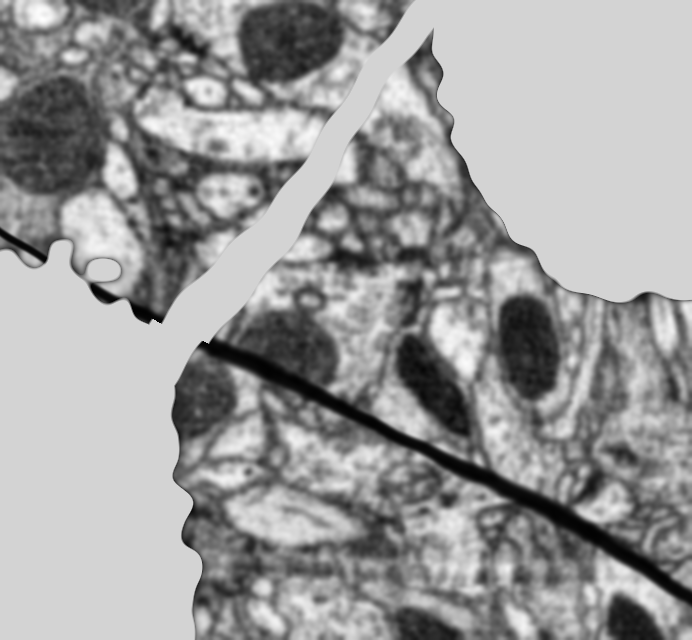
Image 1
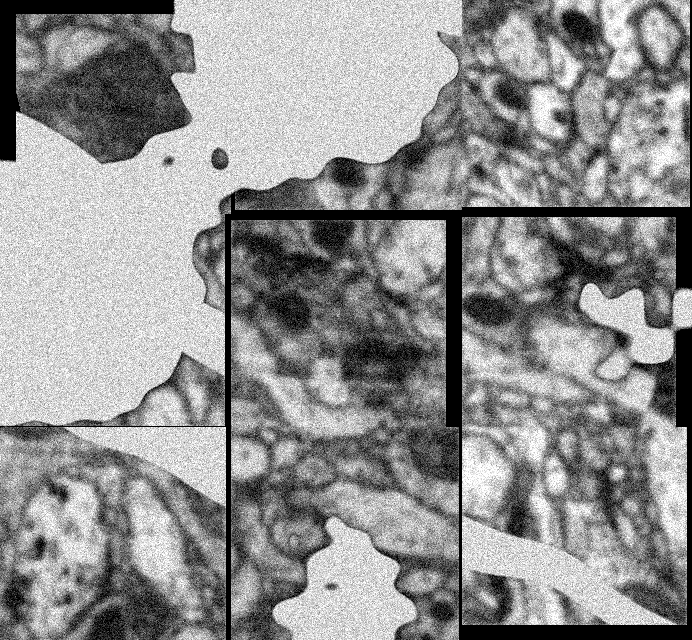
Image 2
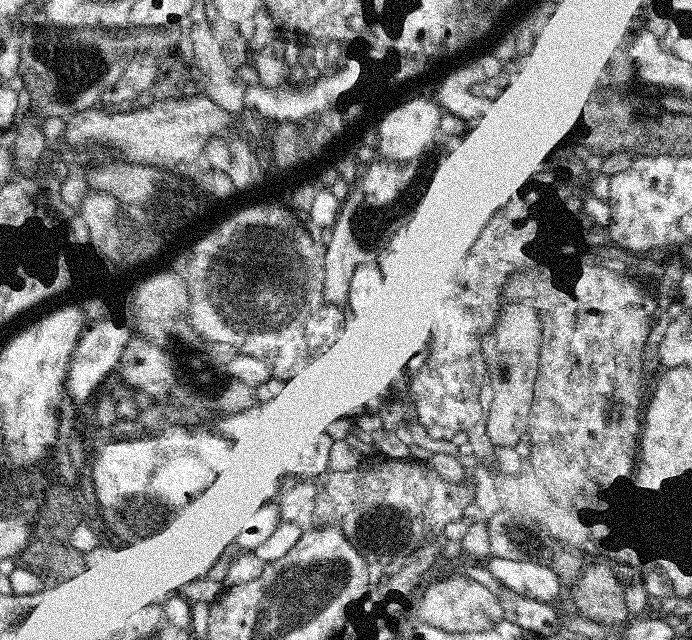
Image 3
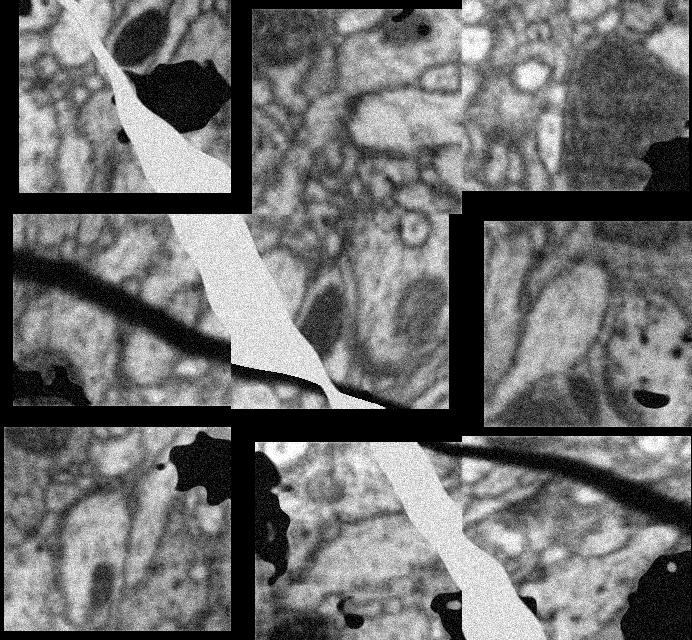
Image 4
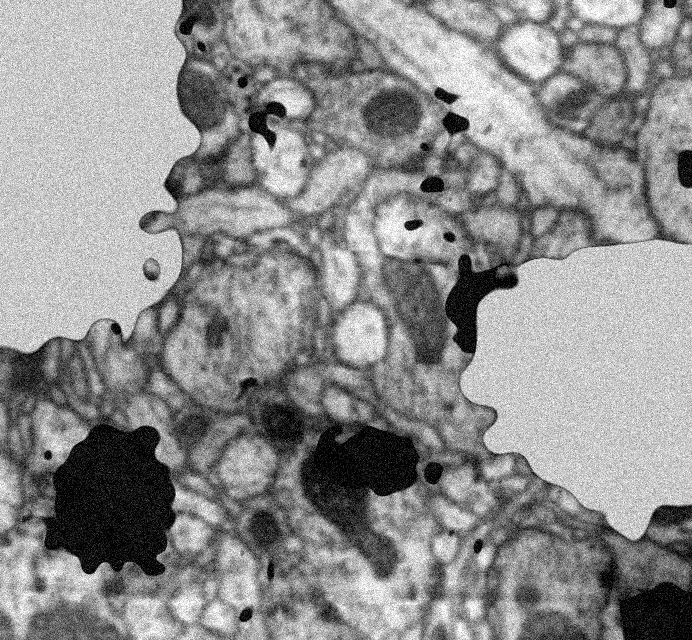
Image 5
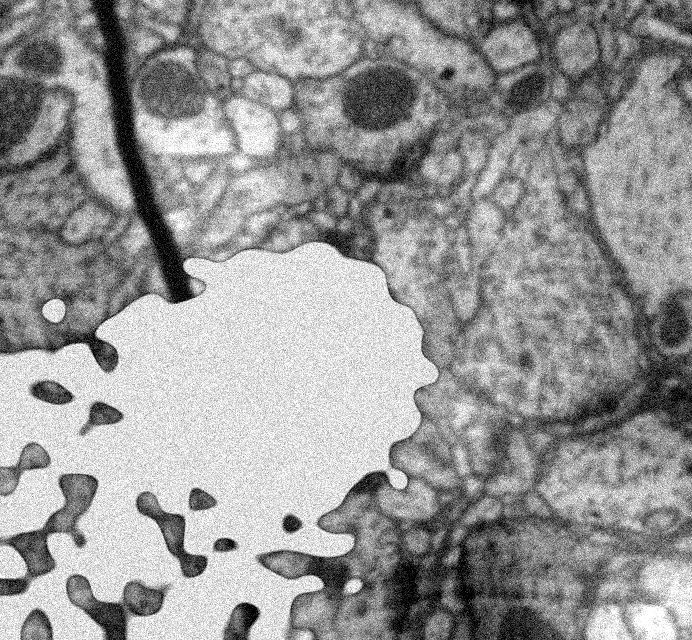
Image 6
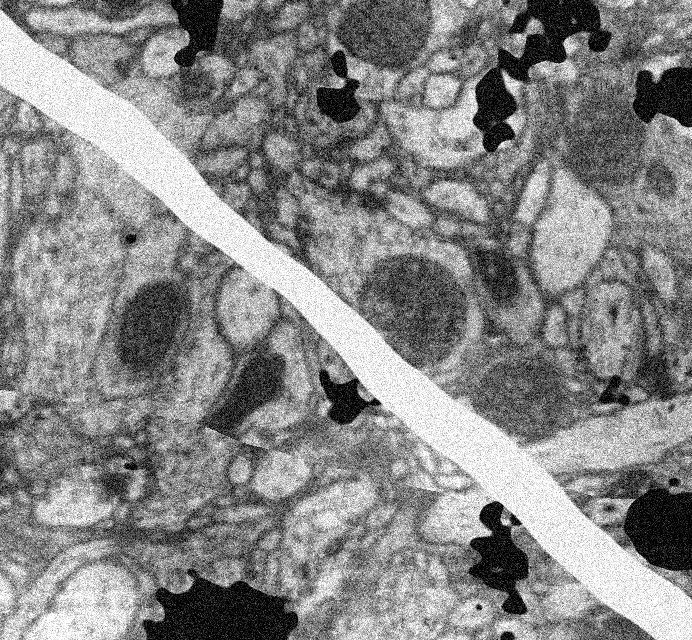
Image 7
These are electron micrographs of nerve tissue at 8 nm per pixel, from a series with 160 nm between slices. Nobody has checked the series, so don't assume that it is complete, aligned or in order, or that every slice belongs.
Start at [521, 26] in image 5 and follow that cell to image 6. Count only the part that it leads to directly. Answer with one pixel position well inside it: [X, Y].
[510, 45]

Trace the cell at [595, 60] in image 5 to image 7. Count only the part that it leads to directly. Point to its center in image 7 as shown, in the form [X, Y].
[102, 57]

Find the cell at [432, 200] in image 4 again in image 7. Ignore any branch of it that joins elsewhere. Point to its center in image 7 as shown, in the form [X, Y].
[410, 211]

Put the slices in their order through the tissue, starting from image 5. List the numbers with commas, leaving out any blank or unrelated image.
5, 6, 3, 7, 1, 4, 2

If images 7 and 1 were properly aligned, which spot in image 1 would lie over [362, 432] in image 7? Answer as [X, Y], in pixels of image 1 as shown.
[328, 426]

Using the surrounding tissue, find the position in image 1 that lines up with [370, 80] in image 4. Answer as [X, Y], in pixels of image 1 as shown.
[336, 84]

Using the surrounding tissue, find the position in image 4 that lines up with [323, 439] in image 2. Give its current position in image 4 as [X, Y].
[426, 49]

